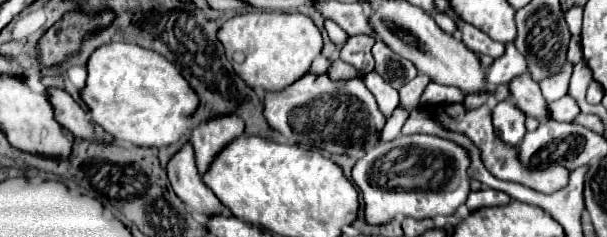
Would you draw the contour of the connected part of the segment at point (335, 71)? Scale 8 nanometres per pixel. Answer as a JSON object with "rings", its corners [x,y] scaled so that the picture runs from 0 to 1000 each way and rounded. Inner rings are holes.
{"rings":[[[552,253],[539,304],[542,304],[542,321],[549,321],[555,338],[565,338],[572,321],[595,321],[591,304],[585,304],[585,287],[575,287],[575,270],[568,270],[562,253]]]}

